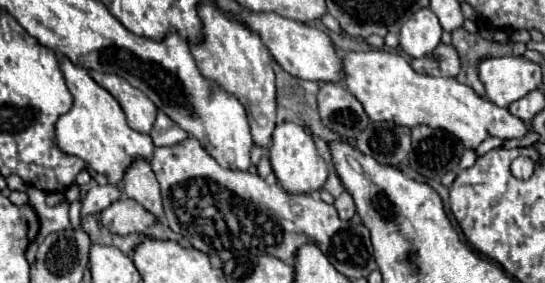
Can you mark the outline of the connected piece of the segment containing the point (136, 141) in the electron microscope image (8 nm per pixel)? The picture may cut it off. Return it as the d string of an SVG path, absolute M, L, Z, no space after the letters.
M60 58L60 70L64 74L70 94L74 96L74 106L70 108L70 112L60 116L56 122L56 140L60 150L70 156L82 158L98 174L104 174L110 184L118 184L124 176L124 170L132 164L134 158L152 158L152 138L148 134L132 130L126 124L126 116L118 100L108 90L98 86L90 78L88 70L74 66L68 58Z

